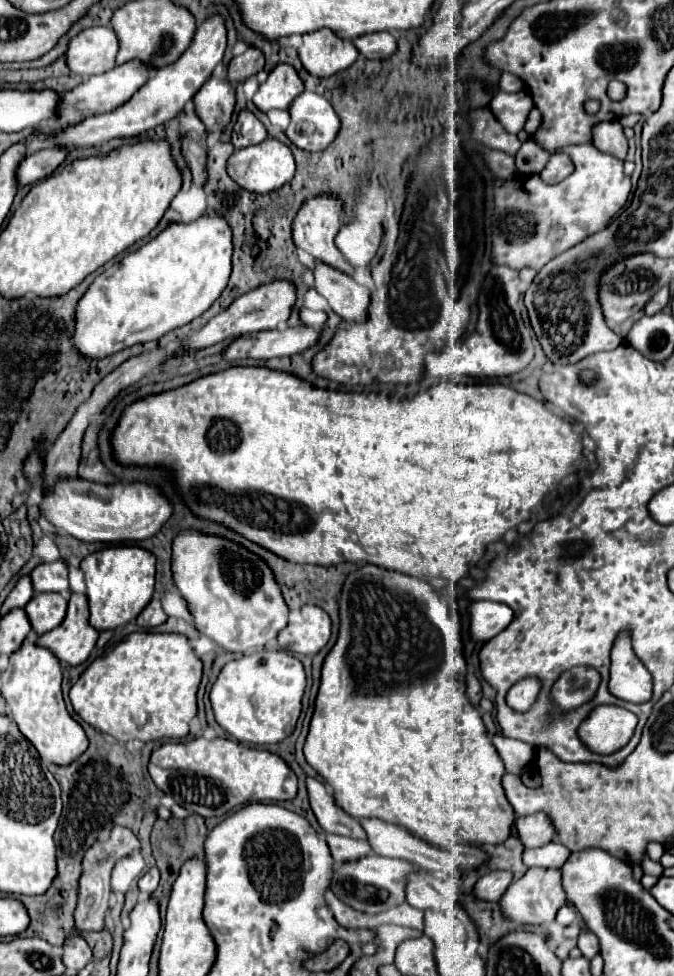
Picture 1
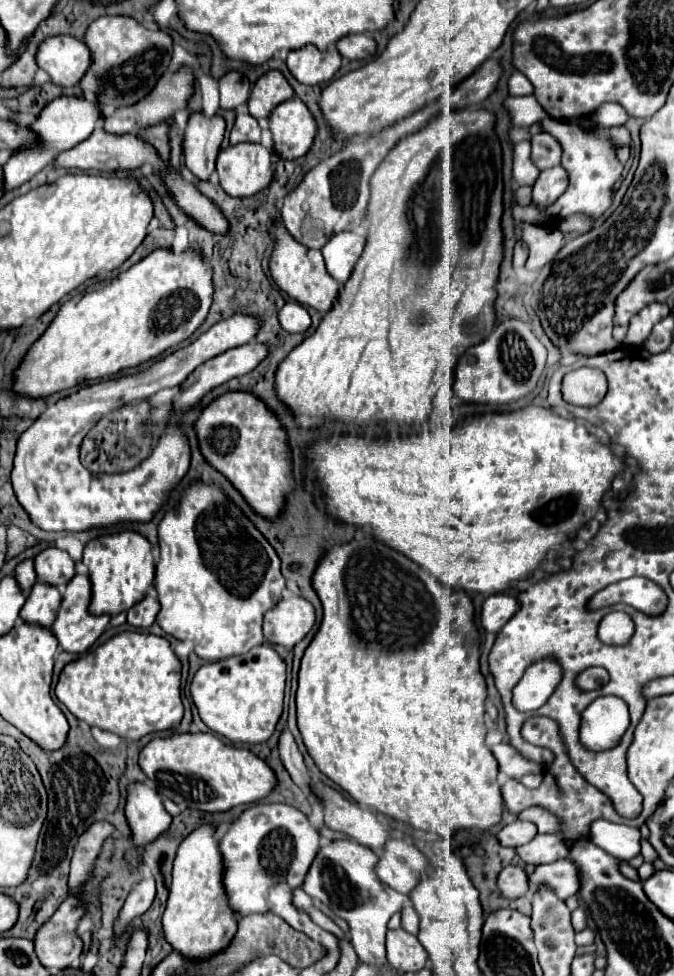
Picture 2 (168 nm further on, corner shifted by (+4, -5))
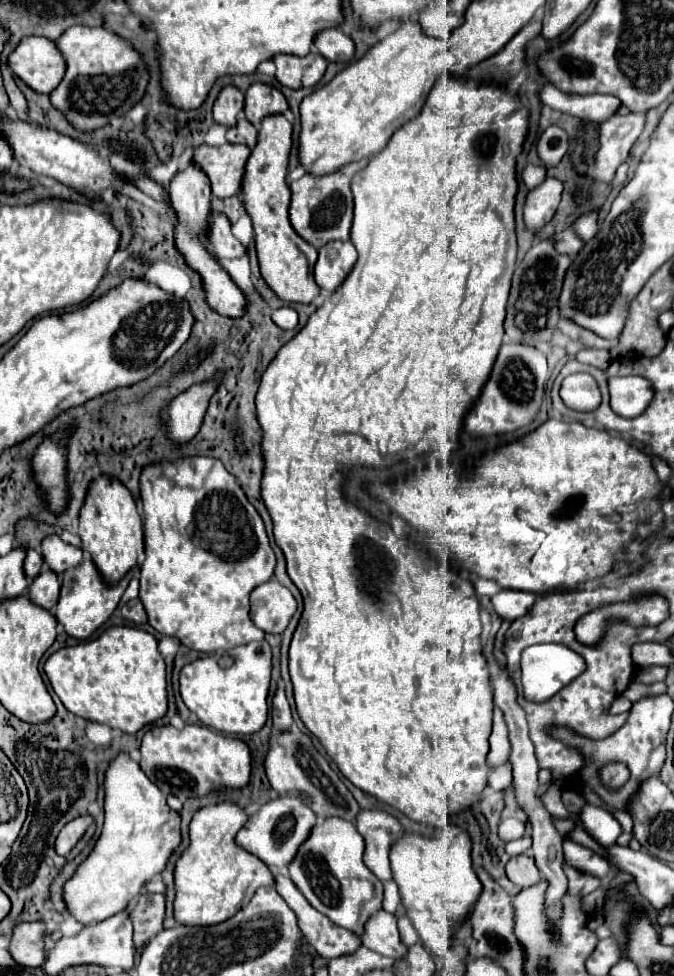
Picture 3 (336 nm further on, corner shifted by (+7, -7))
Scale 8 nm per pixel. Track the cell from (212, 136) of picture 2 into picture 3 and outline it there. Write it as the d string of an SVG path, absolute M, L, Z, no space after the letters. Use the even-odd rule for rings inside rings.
M190 163L184 173L176 173L176 177L170 183L170 195L168 195L172 213L174 213L174 245L176 245L178 253L184 257L186 265L200 275L200 279L204 283L206 305L212 311L216 311L218 315L238 319L246 313L246 305L248 305L246 297L240 291L240 287L232 281L228 271L218 263L216 255L206 245L206 237L208 237L208 229L210 229L210 215L212 215L210 195L212 195L210 183L196 165Z

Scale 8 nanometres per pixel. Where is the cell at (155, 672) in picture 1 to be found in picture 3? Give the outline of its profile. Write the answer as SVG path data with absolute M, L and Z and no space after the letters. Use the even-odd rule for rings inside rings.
M108 627L104 633L100 633L96 639L88 639L76 645L66 645L58 651L54 651L46 663L44 671L52 683L54 693L60 697L64 707L86 719L104 723L108 727L122 729L126 733L136 733L144 725L160 719L166 713L168 699L166 699L166 665L158 651L158 641L148 631L142 631L138 627Z

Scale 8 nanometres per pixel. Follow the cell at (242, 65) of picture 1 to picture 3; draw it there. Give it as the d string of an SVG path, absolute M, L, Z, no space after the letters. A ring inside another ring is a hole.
M228 85L220 91L216 103L214 103L214 121L220 123L220 125L226 125L226 127L232 127L236 123L236 117L238 113L242 111L244 107L244 95Z

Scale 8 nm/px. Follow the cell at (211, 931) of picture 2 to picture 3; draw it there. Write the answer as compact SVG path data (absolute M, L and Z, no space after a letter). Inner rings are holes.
M222 801L202 807L190 823L190 847L176 861L174 883L174 917L184 925L216 925L230 919L236 911L248 905L259 887L272 887L272 871L258 857L238 847L236 833L248 821L246 811L234 801Z

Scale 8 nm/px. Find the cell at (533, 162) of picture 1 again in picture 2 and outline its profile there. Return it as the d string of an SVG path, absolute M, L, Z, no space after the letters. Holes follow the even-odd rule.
M537 133L531 139L531 161L535 163L537 169L547 169L547 167L555 167L561 161L561 147L559 143L547 135L547 133Z

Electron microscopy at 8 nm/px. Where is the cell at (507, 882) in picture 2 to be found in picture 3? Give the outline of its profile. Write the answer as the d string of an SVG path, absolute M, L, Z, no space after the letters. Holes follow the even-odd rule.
M516 855L506 865L506 875L518 887L530 887L540 881L540 871L530 855Z

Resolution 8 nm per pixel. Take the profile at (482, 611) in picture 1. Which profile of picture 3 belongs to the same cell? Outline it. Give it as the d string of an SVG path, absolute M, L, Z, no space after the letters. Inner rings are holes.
M502 589L500 593L496 593L492 597L494 611L502 619L518 619L518 617L526 615L526 611L530 611L534 601L536 601L536 593L510 591L510 589Z

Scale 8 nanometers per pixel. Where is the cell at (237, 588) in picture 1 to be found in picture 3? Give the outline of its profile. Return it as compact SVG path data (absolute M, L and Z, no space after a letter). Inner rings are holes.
M186 457L186 459L174 459L174 461L158 461L158 463L148 463L142 467L140 475L140 499L142 499L142 513L144 513L144 553L146 559L140 565L140 601L146 607L148 613L148 623L162 635L176 637L180 643L184 643L188 649L196 649L202 653L216 653L216 651L228 651L232 647L250 643L250 641L262 641L264 631L254 627L250 615L248 615L248 597L250 591L258 585L268 581L274 575L274 565L276 557L270 547L264 521L254 509L254 505L246 499L246 493L242 491L240 483L226 471L226 467L220 463L220 459L214 457Z

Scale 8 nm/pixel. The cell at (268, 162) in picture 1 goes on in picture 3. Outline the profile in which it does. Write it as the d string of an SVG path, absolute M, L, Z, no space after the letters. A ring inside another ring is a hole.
M232 143L220 147L200 145L194 149L192 163L198 165L210 179L212 195L224 199L240 193L242 173L248 157L250 149L242 145L232 145Z

